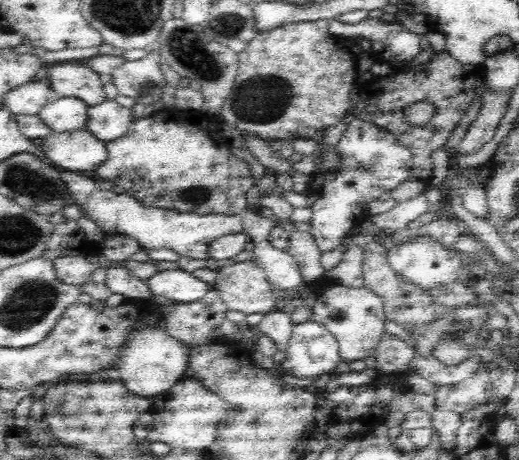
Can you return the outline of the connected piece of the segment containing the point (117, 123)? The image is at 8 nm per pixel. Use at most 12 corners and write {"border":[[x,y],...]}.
{"border":[[115,100],[89,108],[86,130],[108,144],[130,131],[131,109]]}

